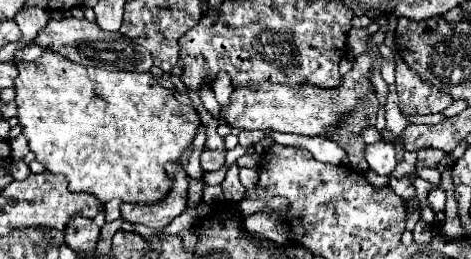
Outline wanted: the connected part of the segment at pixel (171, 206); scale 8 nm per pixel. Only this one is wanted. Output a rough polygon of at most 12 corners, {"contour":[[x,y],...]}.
{"contour":[[167,164],[173,188],[157,204],[121,204],[131,224],[163,228],[185,210],[187,174]]}

